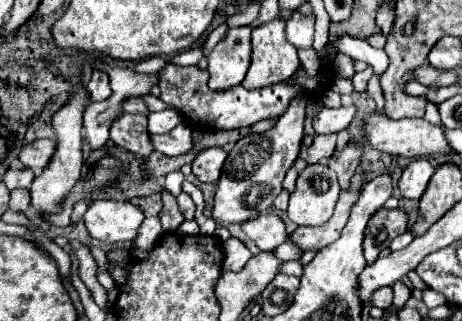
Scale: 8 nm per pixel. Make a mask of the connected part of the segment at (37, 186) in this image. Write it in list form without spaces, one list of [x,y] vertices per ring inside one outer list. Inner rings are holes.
[[[76,84],[72,88],[70,100],[52,116],[52,128],[56,132],[56,152],[50,158],[48,166],[42,170],[40,176],[34,178],[30,186],[32,194],[32,206],[36,212],[58,212],[62,198],[70,192],[72,184],[80,178],[82,174],[82,112],[90,104],[90,92],[86,90],[84,84]]]

